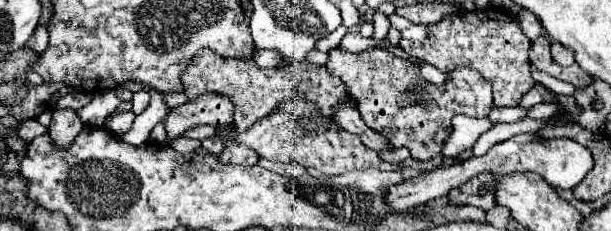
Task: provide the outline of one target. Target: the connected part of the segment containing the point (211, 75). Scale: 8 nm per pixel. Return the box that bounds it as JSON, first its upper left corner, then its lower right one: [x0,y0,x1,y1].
[183,51,351,131]

